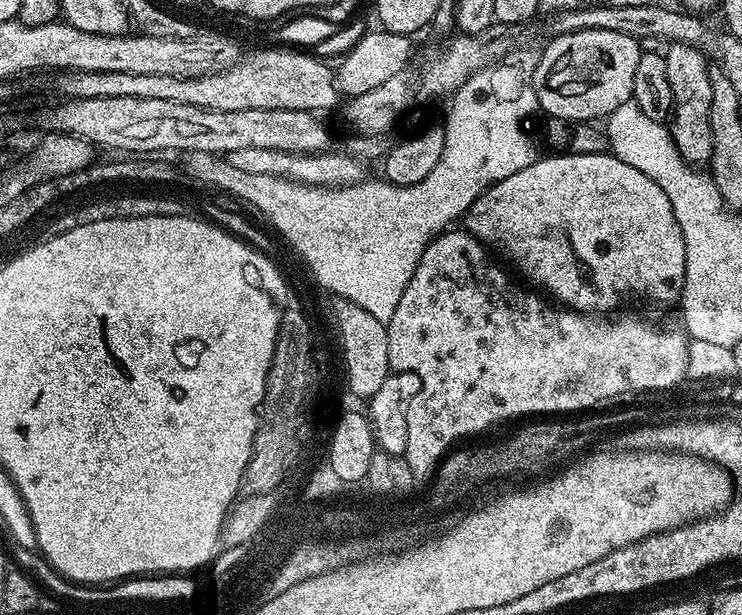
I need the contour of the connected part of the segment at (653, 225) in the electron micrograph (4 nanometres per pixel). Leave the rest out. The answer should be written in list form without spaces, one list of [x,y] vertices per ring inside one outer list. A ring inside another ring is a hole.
[[[565,151],[563,154],[556,154],[560,156],[544,156],[541,155],[537,158],[533,164],[526,166],[522,170],[518,170],[518,174],[510,174],[510,178],[502,178],[498,183],[492,184],[489,188],[483,192],[477,200],[472,203],[471,208],[466,213],[467,231],[471,232],[473,236],[484,243],[493,253],[505,256],[522,275],[523,279],[527,281],[529,285],[535,286],[537,289],[543,290],[553,301],[559,302],[563,307],[573,312],[587,312],[589,314],[612,314],[617,311],[616,308],[619,304],[628,304],[631,300],[645,300],[648,304],[657,304],[660,308],[668,308],[671,306],[679,305],[680,295],[684,289],[684,279],[686,278],[686,246],[684,245],[684,239],[682,238],[682,230],[678,226],[678,218],[674,218],[674,206],[670,206],[670,198],[666,198],[666,194],[662,194],[662,186],[658,186],[658,182],[654,182],[650,178],[646,178],[646,174],[641,174],[639,170],[634,170],[634,166],[626,166],[626,162],[622,162],[618,157],[609,154],[608,152],[595,152],[594,154],[582,154],[581,152],[569,152]]]

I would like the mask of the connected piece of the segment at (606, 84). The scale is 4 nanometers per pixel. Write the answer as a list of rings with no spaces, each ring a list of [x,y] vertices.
[[[582,30],[561,32],[539,53],[534,70],[534,90],[539,111],[549,112],[556,122],[596,122],[606,118],[622,102],[632,99],[634,70],[638,70],[638,58],[642,51],[641,41],[614,30]]]

